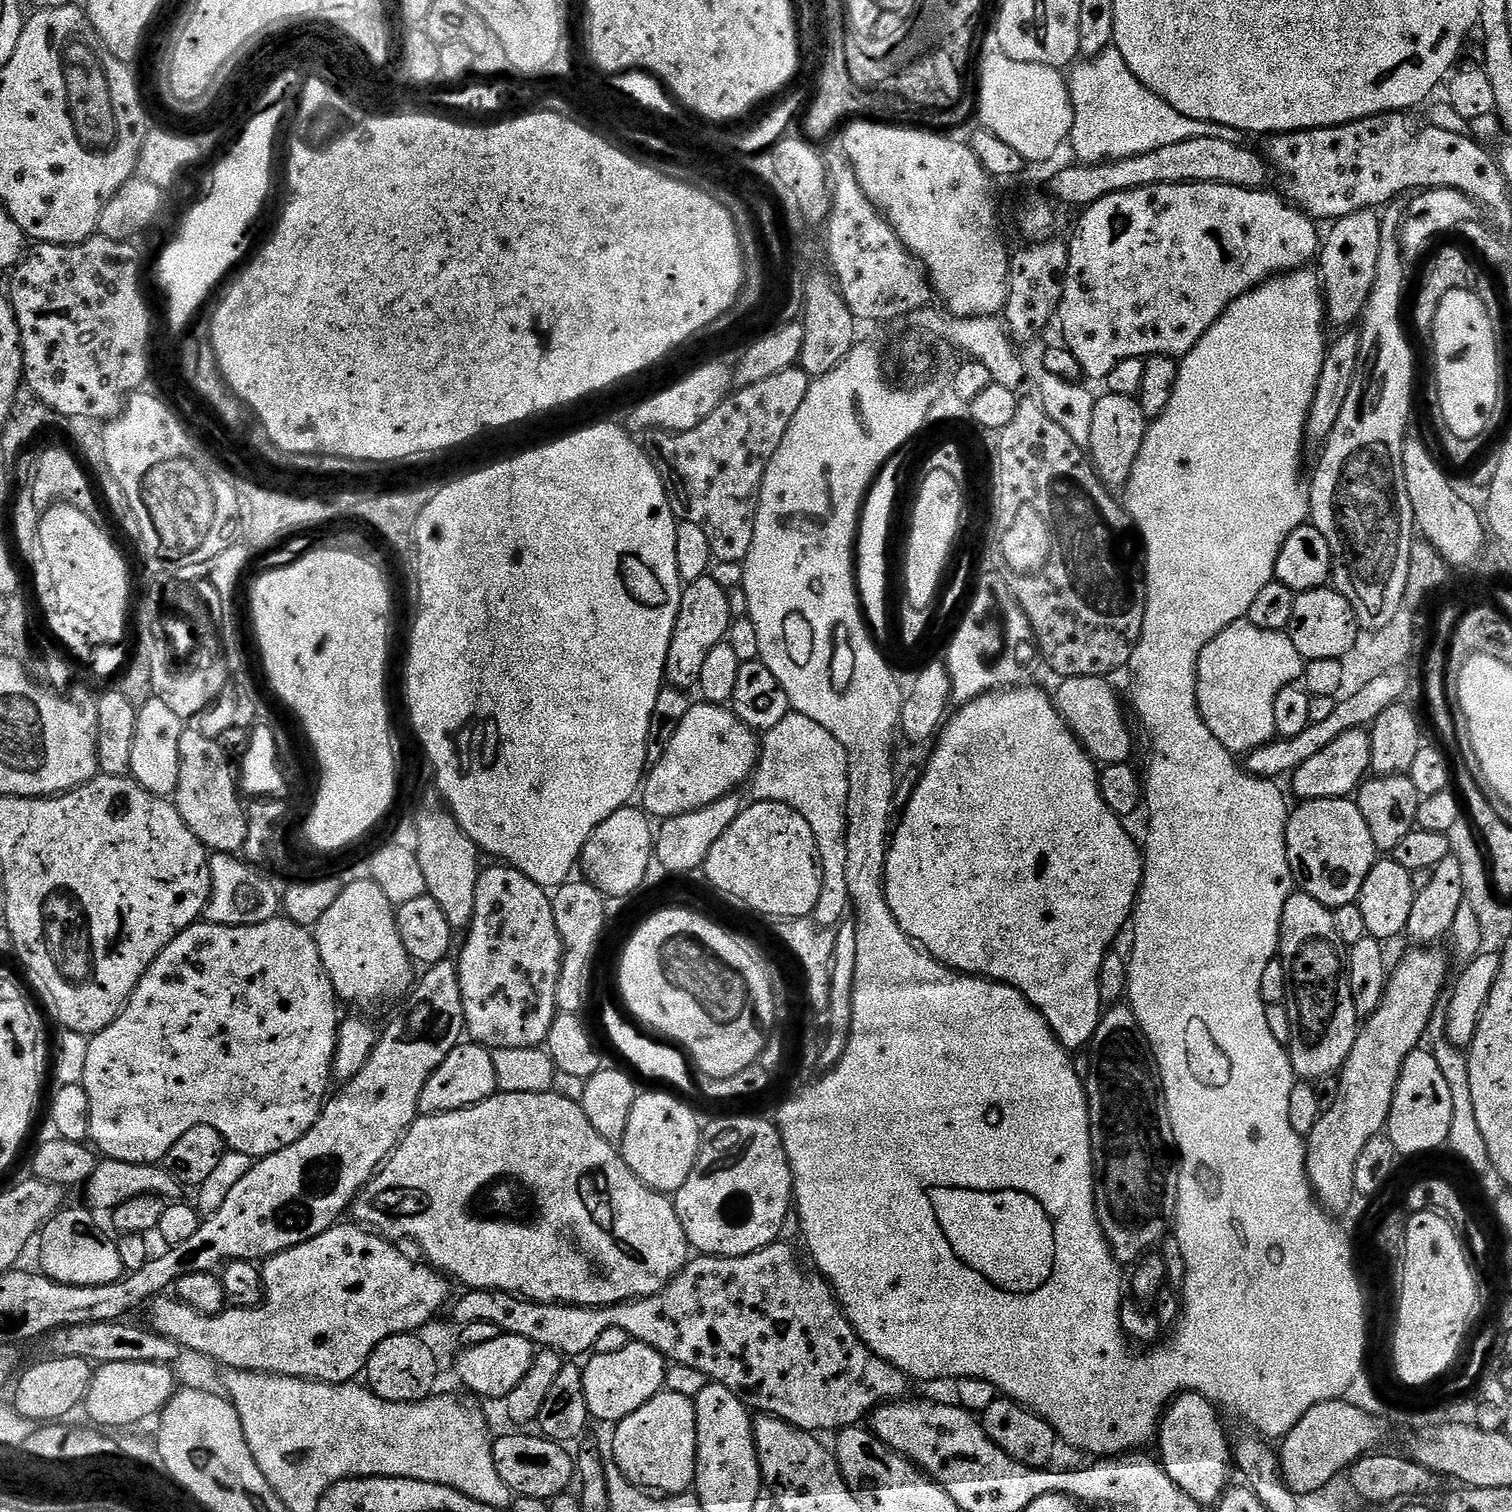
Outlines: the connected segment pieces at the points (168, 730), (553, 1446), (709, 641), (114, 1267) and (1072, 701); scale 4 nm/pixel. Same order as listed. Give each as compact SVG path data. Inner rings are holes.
M155 698L145 699L136 713L134 746L130 750L131 779L156 796L171 797L178 786L180 773L178 742L182 742L184 731L186 731L185 721L174 714L165 703Z
M543 1434L536 1436L496 1436L492 1441L494 1466L502 1474L502 1482L517 1497L525 1500L544 1500L551 1502L557 1496L569 1491L577 1479L576 1461L573 1453L568 1453L563 1443L549 1440Z
M711 575L698 578L693 584L687 585L682 594L678 622L670 638L664 671L667 683L675 689L689 690L699 685L706 657L710 655L710 650L714 650L714 646L725 643L728 627L732 625L733 617L726 588L712 579Z
M65 1207L57 1212L38 1233L41 1264L39 1267L43 1275L58 1281L59 1284L98 1286L114 1282L125 1275L122 1254L118 1254L116 1240L108 1237L96 1225L95 1218L91 1216L93 1213L87 1207L84 1208Z
M1102 676L1070 677L1061 679L1056 692L1054 691L1057 710L1073 734L1079 738L1080 745L1100 766L1123 764L1132 752L1132 732L1128 729L1124 708L1108 682Z

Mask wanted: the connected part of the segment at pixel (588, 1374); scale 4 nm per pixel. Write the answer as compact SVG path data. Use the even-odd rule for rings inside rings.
M629 1342L622 1346L622 1350L615 1351L614 1354L595 1354L591 1357L592 1361L583 1365L584 1389L586 1390L586 1406L588 1407L589 1417L596 1420L612 1420L619 1422L625 1420L634 1410L646 1406L650 1398L654 1398L659 1392L665 1391L666 1361L662 1353L654 1350L645 1344Z

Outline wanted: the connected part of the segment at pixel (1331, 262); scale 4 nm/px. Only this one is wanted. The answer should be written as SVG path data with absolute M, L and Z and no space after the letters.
M1364 208L1361 212L1346 214L1329 228L1332 229L1328 237L1323 237L1318 252L1318 275L1322 281L1327 319L1331 323L1333 320L1337 329L1344 330L1363 317L1364 307L1368 305L1374 274L1378 271L1378 250L1382 246L1380 216L1373 209Z

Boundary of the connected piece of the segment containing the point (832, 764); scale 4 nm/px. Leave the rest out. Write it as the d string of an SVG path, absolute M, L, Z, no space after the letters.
M789 711L778 726L763 733L760 758L750 777L751 784L756 800L790 806L810 822L822 874L822 894L818 894L818 906L812 911L811 919L823 928L835 929L850 912L850 885L846 882L848 759L842 742L838 742L826 726L818 726L814 718Z

